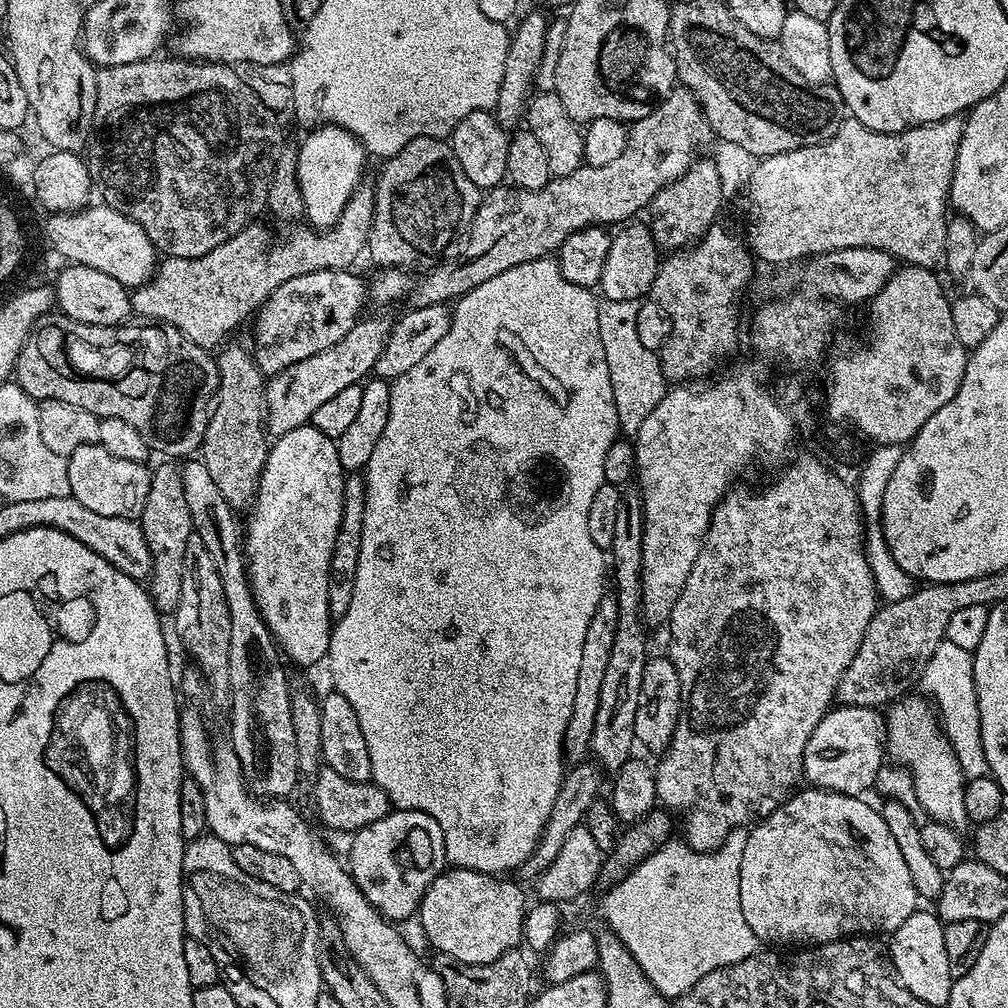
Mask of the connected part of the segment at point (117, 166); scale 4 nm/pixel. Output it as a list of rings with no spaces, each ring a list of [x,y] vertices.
[[[149,58],[122,66],[100,68],[97,71],[96,109],[90,143],[86,148],[86,163],[95,187],[104,195],[103,203],[107,207],[118,210],[123,216],[128,216],[134,222],[138,222],[138,226],[146,230],[157,253],[165,257],[198,258],[202,254],[210,254],[210,250],[234,238],[242,229],[253,223],[254,218],[259,217],[256,215],[260,211],[262,213],[265,211],[268,187],[271,185],[271,176],[274,174],[275,162],[278,160],[282,143],[280,124],[276,121],[279,119],[277,113],[270,111],[262,102],[262,98],[258,98],[258,94],[254,94],[254,90],[250,90],[250,86],[246,86],[242,78],[238,78],[235,67],[227,64],[213,64],[211,60],[158,59]]]

